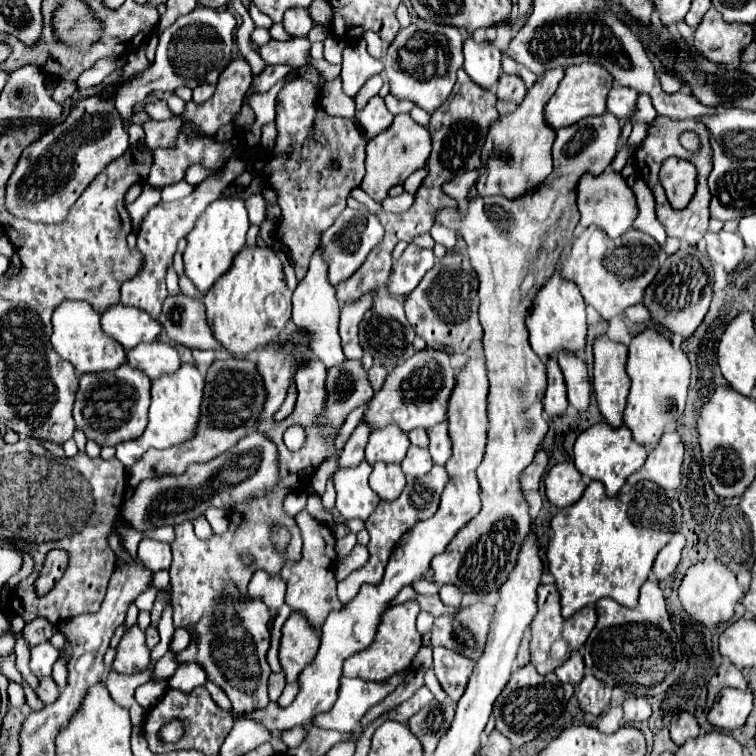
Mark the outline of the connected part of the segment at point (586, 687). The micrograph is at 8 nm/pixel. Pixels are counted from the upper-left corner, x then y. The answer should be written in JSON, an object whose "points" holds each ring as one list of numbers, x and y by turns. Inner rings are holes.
{"points":[[586,674,578,686,578,702,582,712,600,716,610,702,610,694,612,694,610,686,604,686,598,678]]}

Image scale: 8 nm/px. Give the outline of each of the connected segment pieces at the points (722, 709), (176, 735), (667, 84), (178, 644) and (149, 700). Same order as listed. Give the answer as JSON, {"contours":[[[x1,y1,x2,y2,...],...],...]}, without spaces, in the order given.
{"contours":[[[724,688,708,712,708,722,718,730,734,730,744,726,752,710,750,690]],[[172,718,170,722,166,722,162,728,160,728,160,732,158,732,158,738,162,740,162,742,170,742,170,744,174,744,174,742,178,742,182,736,184,736,184,722,180,720,180,718]],[[658,68,658,72,660,72,660,84,662,84,662,88,666,90,666,92,676,92,676,90,680,90,680,86,682,86,682,82,680,82,680,78,678,76,674,76,674,74,670,74,670,70,662,70,662,68]],[[178,628,178,630,174,632,174,640,172,640,172,644,170,644,170,650,172,650,172,652,178,652,178,650,184,650,188,644,190,644,190,634,188,634,188,630,186,630,186,628]],[[153,681,139,686,135,691,136,701,146,710,150,710,168,689,167,681]]]}

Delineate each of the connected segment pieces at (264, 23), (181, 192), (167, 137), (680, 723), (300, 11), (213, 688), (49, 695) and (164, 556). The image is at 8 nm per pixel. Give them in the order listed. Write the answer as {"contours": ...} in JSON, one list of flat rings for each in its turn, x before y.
{"contours":[[[254,4,248,8,248,12,250,12,250,18,254,20,254,26,260,26,260,28,270,28,272,26,272,20,266,16,266,14,262,14]],[[184,180,166,186,161,191,161,202,171,202,182,199,188,196,194,189,194,186,190,185]],[[172,118,172,120,148,120,142,128,146,132,146,142,148,146,168,146,172,144,172,134,176,134,176,126,180,126,182,120,180,118]],[[680,712,678,716,672,718,670,732,672,732,672,742,682,746,688,738,696,738,698,736,700,726,698,726,696,718,690,712]],[[290,8,284,12,284,28,292,36,306,36,314,22,308,16,306,8]],[[206,682,206,688,208,688,208,692,212,694,214,702,216,702,222,710,228,710,228,712,230,712,230,702,228,702,228,696,224,694,224,690,220,690,220,686,216,686,214,682]],[[40,678,40,686,38,686,36,694,44,704,52,704,58,698,58,686,52,678]],[[142,538,138,546,138,562,142,566,148,566,152,572,158,570,168,570,172,564,172,554,170,554,170,544]]]}

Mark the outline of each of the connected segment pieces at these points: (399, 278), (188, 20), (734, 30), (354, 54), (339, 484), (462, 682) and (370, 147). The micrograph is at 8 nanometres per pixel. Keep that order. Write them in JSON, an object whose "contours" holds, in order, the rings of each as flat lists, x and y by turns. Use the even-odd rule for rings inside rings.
{"contours":[[[408,244,400,260,396,262,390,282,388,282,388,292,394,296,406,296,410,294,424,274,434,266,434,254,428,248,418,248,414,244]],[[198,6,186,16,180,16,170,28,160,32,160,42,156,50,156,60,148,68,148,74,142,74,136,82,124,82,124,86,116,94,116,108,120,110,124,120,132,118,132,108,136,102,142,102,146,98,146,92,174,92,180,86,196,88,198,84,216,84,220,70,230,64,230,52,232,52,232,32,234,32,236,20,234,16,220,8,206,8]],[[710,8,694,34,694,46,716,64,738,62,744,48,752,42,754,30,750,24,726,24,720,14]],[[352,42,346,46,344,50,344,60,342,60,342,84,344,84,344,92,354,98,358,94,358,90,362,88,362,84,374,76,380,74,384,70,384,64,380,60,374,60,368,52,366,52,366,42]],[[364,460,356,468,342,468,334,474,336,508,346,520,350,518,366,520,376,510,380,496,372,492,368,486,370,472,372,466]],[[434,648,436,678,454,702,458,702,460,694,464,694,464,686,468,684,472,668,474,662,470,658,464,658,462,654,456,654,448,648]],[[400,114,394,118,394,124,384,130,384,134,378,134,376,138,368,140,366,144,366,176,360,184,360,188,376,202,382,202,388,194,388,190,394,184,404,184,404,180,426,166,426,160,430,156,430,132,412,120,410,114]]]}

